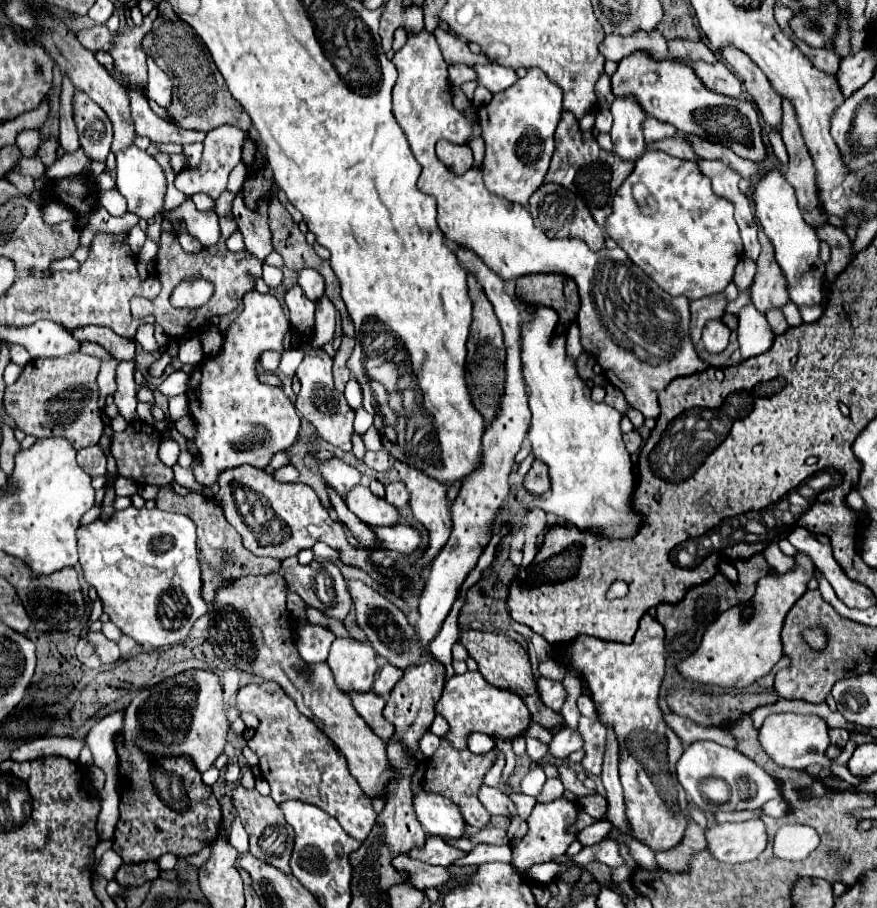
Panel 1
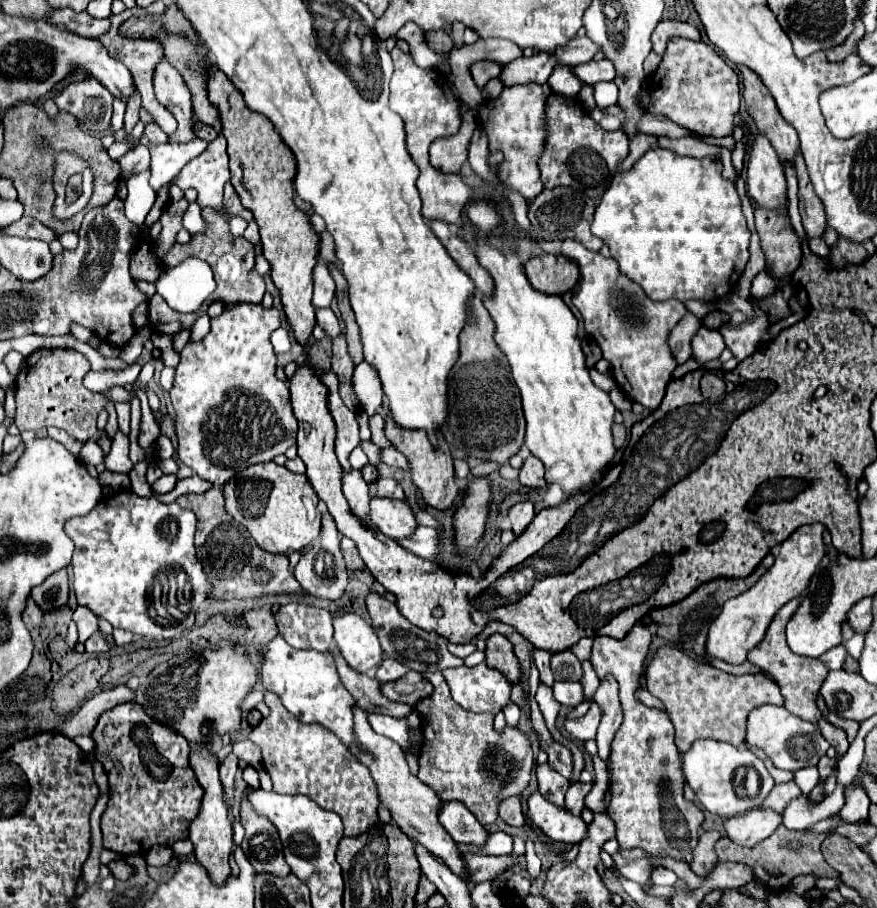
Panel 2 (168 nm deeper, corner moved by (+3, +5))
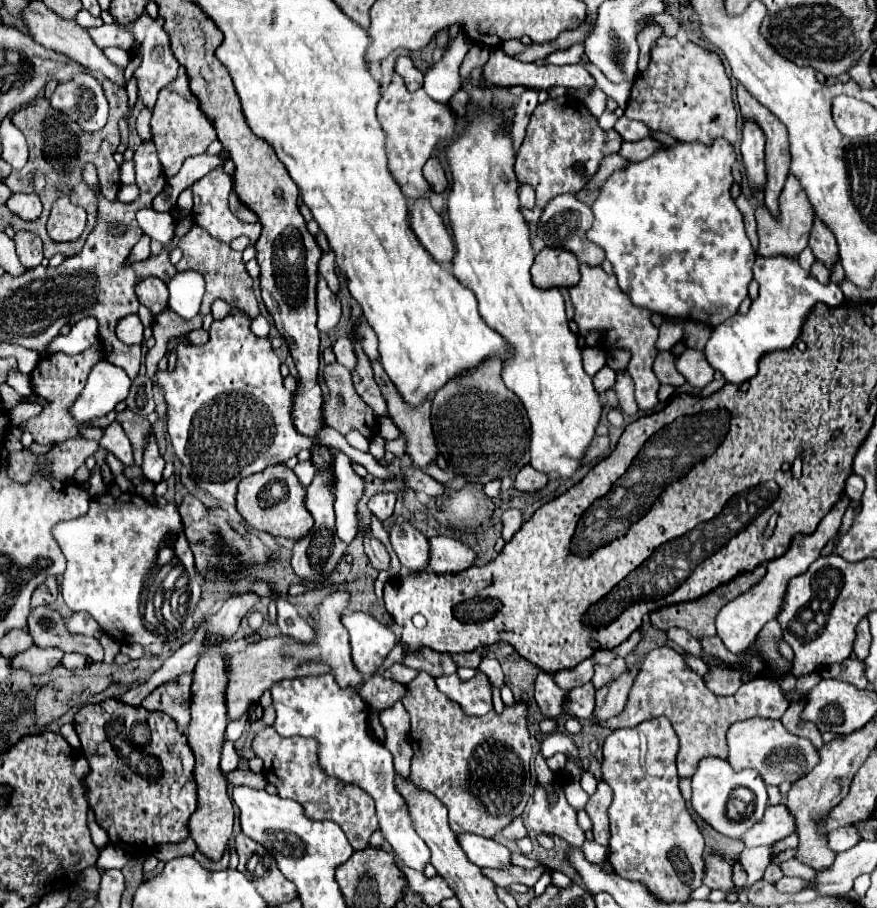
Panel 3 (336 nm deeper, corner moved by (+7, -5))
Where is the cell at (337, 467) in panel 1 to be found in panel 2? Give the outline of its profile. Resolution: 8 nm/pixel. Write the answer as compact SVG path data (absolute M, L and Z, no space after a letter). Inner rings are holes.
M359 470L343 476L343 492L345 492L347 500L349 500L351 512L353 512L365 526L369 526L371 530L377 530L377 528L373 528L373 522L369 520L369 500L371 500L371 496L369 496L369 486L367 486L367 482L363 480L363 476L361 476Z

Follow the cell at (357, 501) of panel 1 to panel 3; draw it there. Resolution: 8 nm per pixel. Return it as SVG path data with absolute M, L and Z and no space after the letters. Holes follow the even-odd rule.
M411 522L391 526L389 542L391 542L399 562L407 570L421 572L427 568L427 554L429 554L427 538Z

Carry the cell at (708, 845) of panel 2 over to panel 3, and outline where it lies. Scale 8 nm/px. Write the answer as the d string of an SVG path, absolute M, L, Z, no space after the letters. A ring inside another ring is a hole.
M715 852L705 854L705 878L703 878L703 884L709 886L709 888L729 892L733 888L729 860L715 854Z

